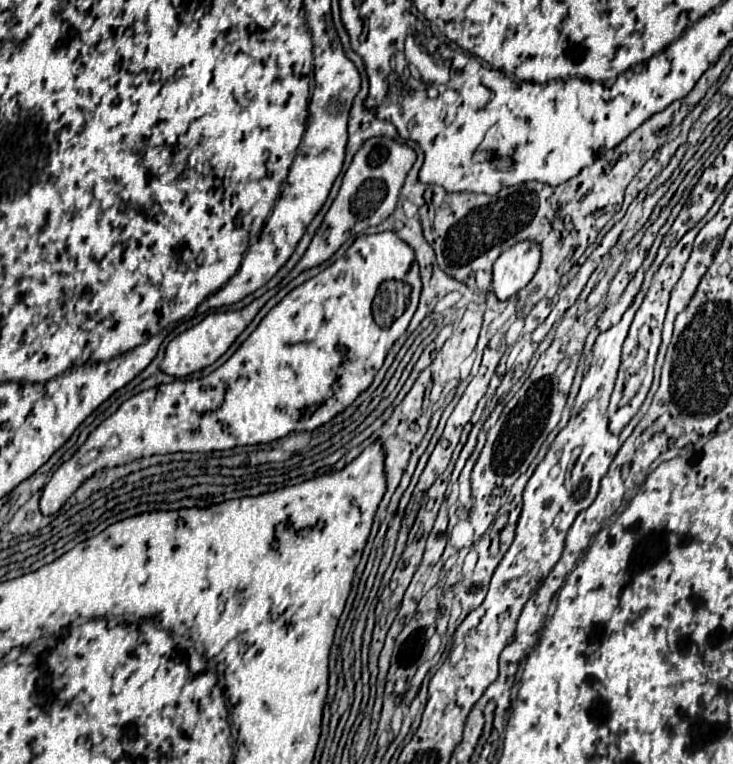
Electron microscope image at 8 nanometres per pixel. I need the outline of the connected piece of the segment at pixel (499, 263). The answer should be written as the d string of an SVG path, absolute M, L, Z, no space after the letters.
M519 241L499 255L493 265L493 293L505 301L523 289L541 263L541 245L537 241Z

